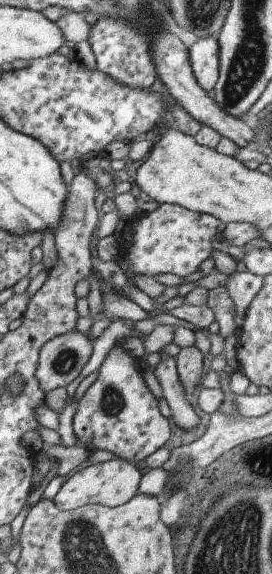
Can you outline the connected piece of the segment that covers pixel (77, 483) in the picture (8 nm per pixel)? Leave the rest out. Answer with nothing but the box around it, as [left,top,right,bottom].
[52,459,142,511]

